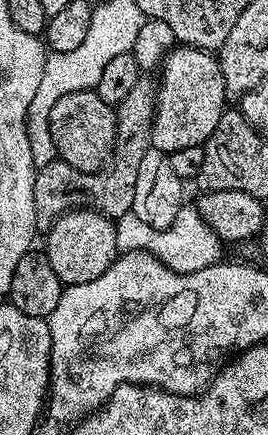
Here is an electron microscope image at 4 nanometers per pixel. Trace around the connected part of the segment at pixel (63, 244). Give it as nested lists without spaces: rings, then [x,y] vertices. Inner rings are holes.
[[[71,209],[52,222],[47,232],[49,238],[43,245],[43,252],[55,275],[59,275],[62,286],[91,283],[91,279],[99,279],[99,275],[103,275],[103,271],[107,271],[119,256],[117,226],[96,209]]]

